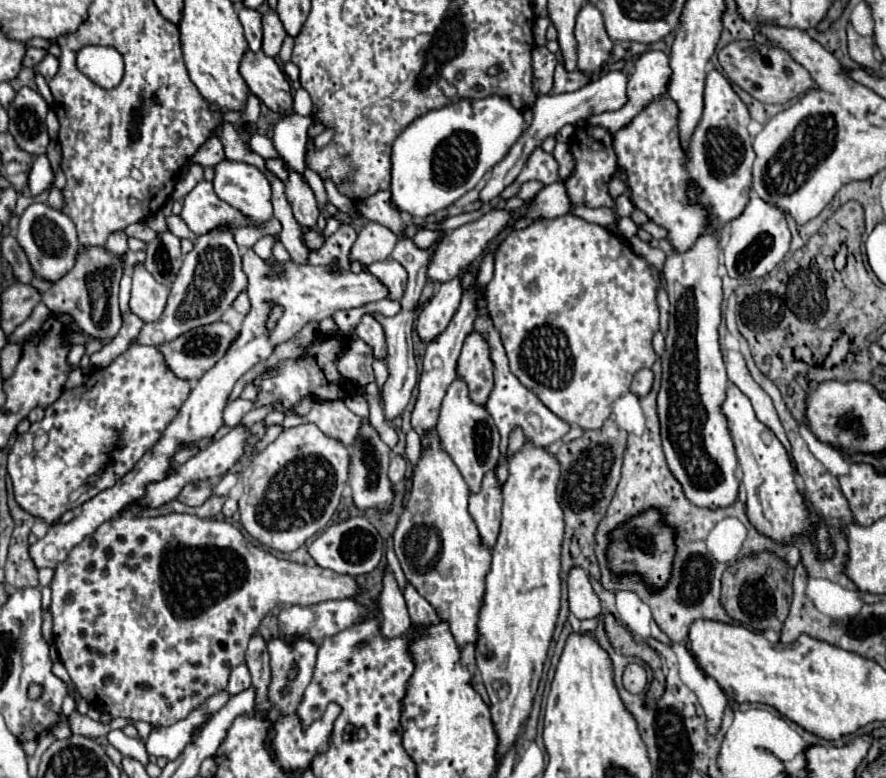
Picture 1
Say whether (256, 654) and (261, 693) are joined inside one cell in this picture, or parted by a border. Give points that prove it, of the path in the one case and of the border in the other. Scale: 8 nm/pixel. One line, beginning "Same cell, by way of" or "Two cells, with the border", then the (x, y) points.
Same cell, by way of (257, 682)

